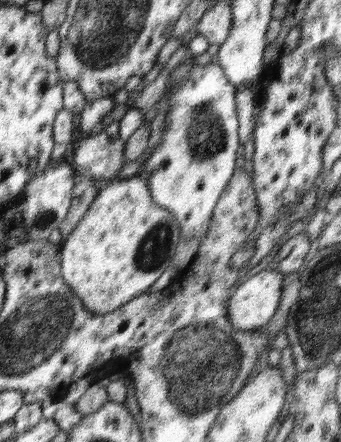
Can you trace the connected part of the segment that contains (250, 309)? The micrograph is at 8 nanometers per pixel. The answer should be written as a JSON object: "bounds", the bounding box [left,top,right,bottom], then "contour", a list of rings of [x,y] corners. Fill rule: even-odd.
{"bounds":[226,269,283,332],"contour":[[[263,269],[240,284],[228,299],[226,320],[238,332],[262,329],[272,319],[283,291],[283,274]]]}

